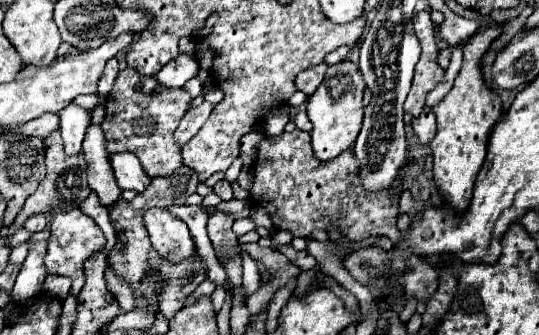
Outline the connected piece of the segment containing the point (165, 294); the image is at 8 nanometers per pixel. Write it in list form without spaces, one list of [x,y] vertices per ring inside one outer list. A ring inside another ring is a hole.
[[[150,247],[150,259],[146,261],[144,277],[146,275],[158,275],[158,279],[166,279],[166,287],[162,287],[162,299],[158,299],[158,305],[160,305],[160,311],[164,313],[164,317],[172,319],[172,315],[184,307],[184,299],[206,279],[206,267],[198,257],[192,261],[184,261],[182,265],[172,265],[170,261],[166,261],[158,253],[154,253]]]

